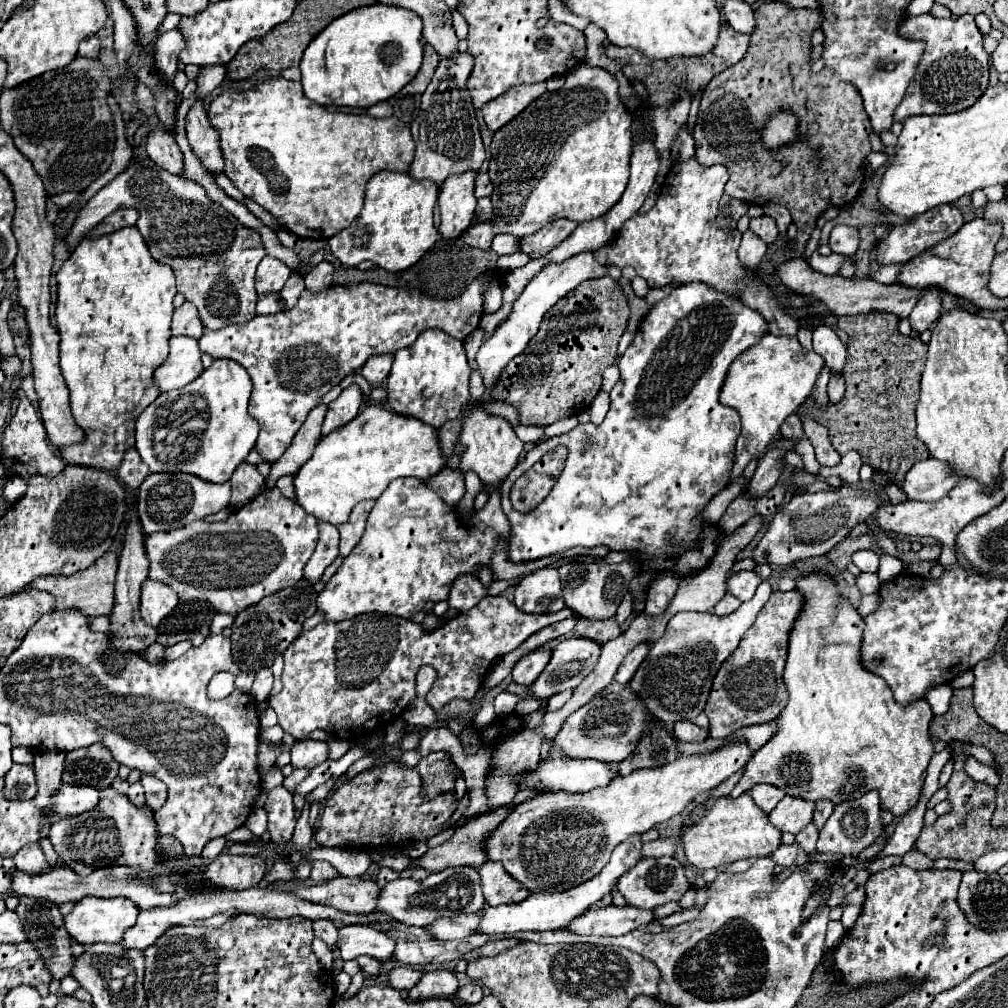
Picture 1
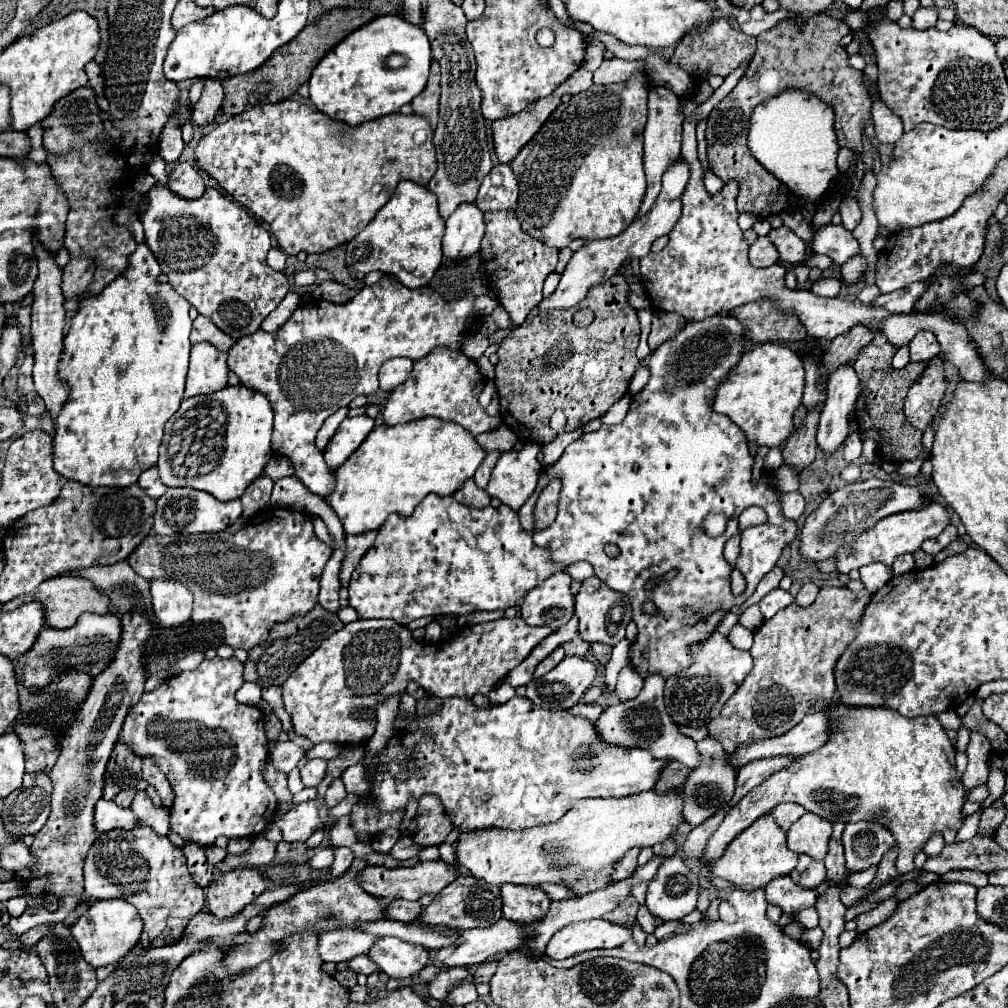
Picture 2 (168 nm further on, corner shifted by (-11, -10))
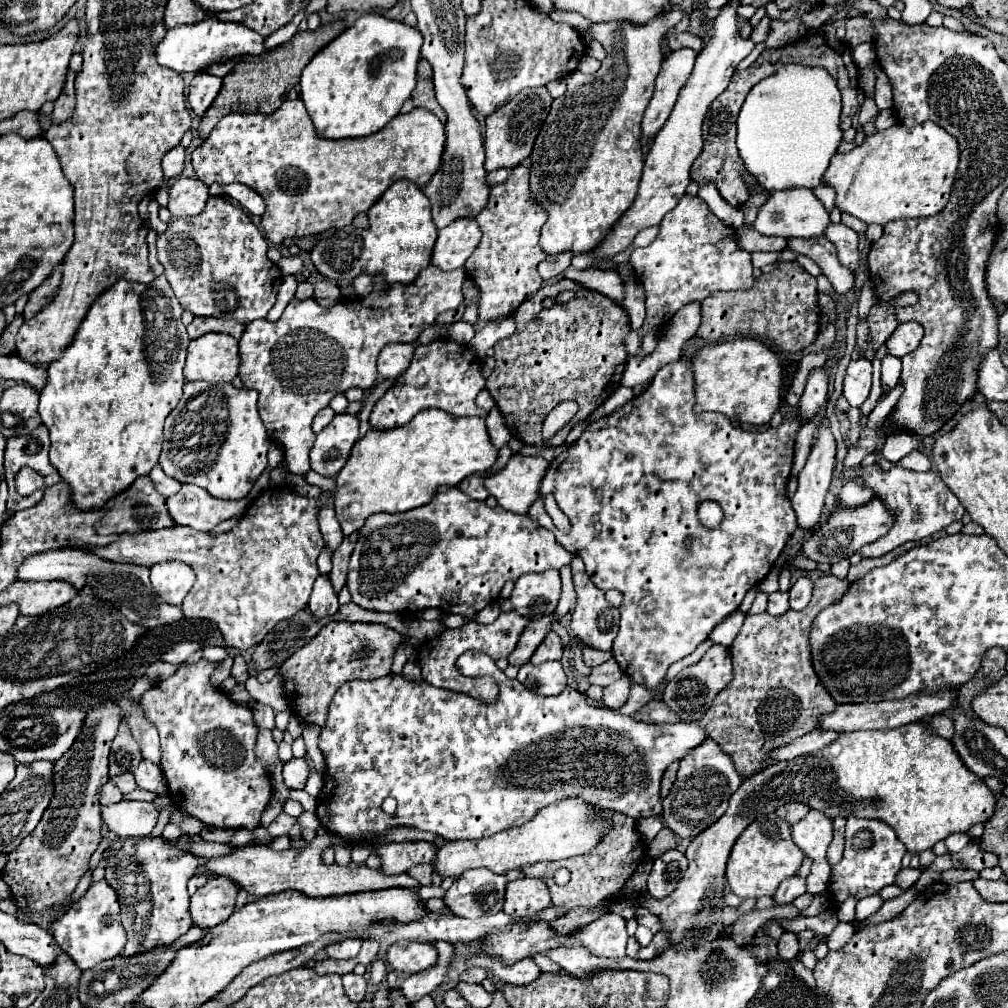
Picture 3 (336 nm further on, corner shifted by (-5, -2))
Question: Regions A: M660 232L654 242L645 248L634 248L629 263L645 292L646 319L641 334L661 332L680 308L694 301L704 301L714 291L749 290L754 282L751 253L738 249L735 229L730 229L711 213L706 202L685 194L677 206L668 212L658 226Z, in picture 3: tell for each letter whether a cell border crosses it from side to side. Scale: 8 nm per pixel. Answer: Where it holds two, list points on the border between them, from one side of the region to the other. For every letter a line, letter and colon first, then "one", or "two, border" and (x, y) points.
A: one

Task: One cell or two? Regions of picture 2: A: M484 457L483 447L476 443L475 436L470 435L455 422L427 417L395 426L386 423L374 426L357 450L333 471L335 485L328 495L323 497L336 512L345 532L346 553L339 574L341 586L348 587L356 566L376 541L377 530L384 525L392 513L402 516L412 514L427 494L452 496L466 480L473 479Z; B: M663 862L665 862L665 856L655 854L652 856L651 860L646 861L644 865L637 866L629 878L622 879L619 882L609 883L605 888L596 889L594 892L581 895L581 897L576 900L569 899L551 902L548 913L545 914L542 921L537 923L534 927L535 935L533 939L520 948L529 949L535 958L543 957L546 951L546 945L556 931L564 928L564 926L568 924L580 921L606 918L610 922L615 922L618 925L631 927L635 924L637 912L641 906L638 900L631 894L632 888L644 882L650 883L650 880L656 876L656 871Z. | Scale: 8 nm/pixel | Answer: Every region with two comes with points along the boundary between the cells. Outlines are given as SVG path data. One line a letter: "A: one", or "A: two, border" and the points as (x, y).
A: two, border (376, 531), (373, 529), (362, 533), (345, 535)
B: two, border (630, 894), (617, 906), (605, 917)

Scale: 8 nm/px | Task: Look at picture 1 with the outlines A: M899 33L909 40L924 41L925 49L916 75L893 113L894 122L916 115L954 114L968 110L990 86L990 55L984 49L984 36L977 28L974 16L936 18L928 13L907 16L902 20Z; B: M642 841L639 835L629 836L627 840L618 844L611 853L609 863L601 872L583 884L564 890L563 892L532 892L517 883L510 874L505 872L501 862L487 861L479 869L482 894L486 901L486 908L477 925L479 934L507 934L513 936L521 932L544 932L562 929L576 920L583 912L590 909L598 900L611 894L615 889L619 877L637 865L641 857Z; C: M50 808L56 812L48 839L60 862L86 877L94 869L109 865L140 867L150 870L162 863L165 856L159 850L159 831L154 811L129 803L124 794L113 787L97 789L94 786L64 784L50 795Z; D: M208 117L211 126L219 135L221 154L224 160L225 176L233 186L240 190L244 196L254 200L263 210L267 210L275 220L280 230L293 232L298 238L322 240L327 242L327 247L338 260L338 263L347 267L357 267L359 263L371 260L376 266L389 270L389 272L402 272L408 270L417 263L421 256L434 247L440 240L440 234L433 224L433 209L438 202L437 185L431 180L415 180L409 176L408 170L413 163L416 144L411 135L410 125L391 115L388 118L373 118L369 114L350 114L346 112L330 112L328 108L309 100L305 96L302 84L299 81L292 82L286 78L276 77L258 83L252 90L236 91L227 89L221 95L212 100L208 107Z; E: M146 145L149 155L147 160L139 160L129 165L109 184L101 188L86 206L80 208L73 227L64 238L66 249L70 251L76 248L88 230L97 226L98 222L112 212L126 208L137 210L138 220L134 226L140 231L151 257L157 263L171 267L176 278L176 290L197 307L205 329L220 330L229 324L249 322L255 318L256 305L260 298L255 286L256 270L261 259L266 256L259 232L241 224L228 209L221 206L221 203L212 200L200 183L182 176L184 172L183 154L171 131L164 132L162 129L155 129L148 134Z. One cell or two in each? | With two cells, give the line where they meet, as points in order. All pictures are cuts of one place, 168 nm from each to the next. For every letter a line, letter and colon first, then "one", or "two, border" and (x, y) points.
A: one
B: two, border (529, 892), (520, 902), (503, 903), (494, 906), (486, 905)
C: two, border (100, 789), (99, 799), (92, 809), (78, 815), (55, 818)
D: two, border (407, 173), (387, 169), (378, 171), (365, 185), (363, 205), (358, 216), (327, 242)
E: two, border (149, 159), (159, 167), (171, 173), (181, 175)

